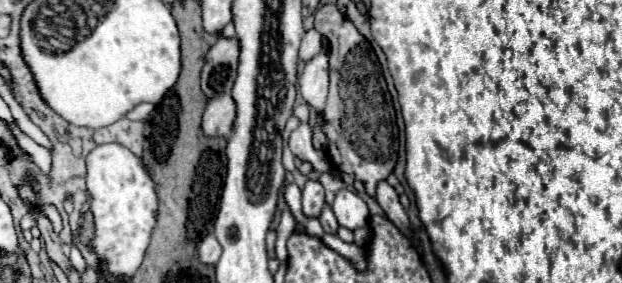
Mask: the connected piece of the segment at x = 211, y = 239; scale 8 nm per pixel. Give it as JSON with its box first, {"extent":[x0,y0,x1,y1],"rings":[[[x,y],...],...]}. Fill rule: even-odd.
{"extent":[197,234,221,264],"rings":[[[211,234],[199,242],[197,250],[199,250],[199,260],[203,264],[217,264],[217,260],[221,256],[221,246],[219,246],[219,242],[215,242],[215,236],[211,236]]]}

